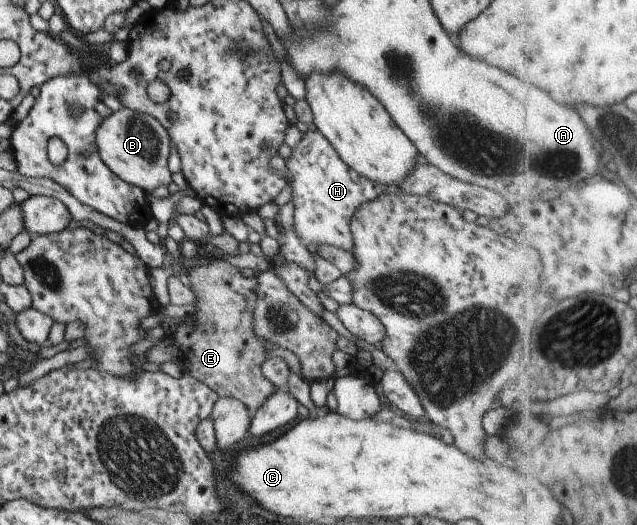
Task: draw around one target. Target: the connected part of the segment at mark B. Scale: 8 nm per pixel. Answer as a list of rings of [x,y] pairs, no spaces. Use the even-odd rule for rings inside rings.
[[[127,107],[102,119],[95,135],[100,161],[123,182],[150,195],[157,187],[166,187],[172,174],[167,168],[168,136],[160,124],[147,113],[136,113]]]

